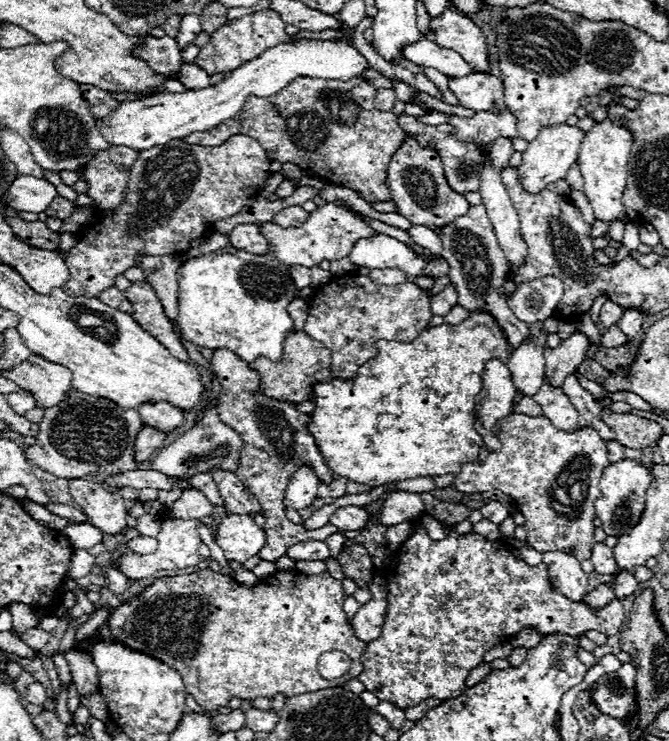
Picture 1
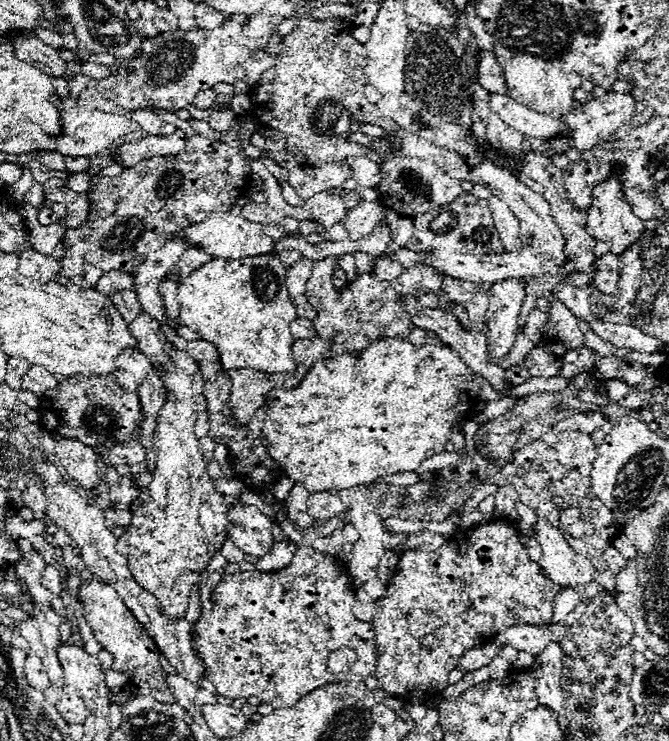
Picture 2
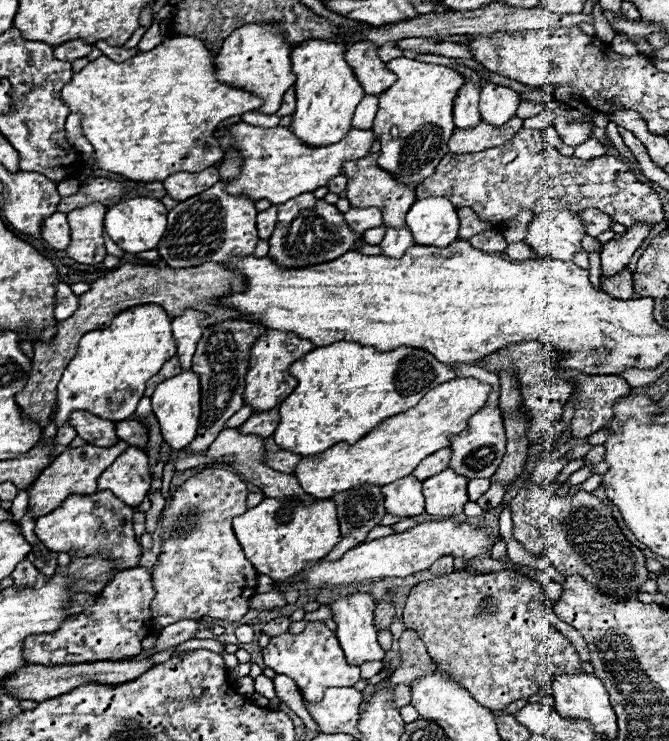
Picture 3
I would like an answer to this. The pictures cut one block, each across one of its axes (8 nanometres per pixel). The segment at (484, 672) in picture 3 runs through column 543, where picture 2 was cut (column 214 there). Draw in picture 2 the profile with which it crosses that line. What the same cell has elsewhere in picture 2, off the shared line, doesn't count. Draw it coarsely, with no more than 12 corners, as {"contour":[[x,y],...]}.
{"contour":[[348,562],[226,574],[194,652],[228,700],[292,708],[376,668]]}

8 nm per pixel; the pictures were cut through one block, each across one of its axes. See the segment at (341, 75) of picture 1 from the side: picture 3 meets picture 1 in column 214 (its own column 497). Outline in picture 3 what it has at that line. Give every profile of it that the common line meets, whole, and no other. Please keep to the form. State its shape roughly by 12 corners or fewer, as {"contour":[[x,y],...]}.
{"contour":[[484,84],[480,116],[492,126],[506,124],[520,94]]}

